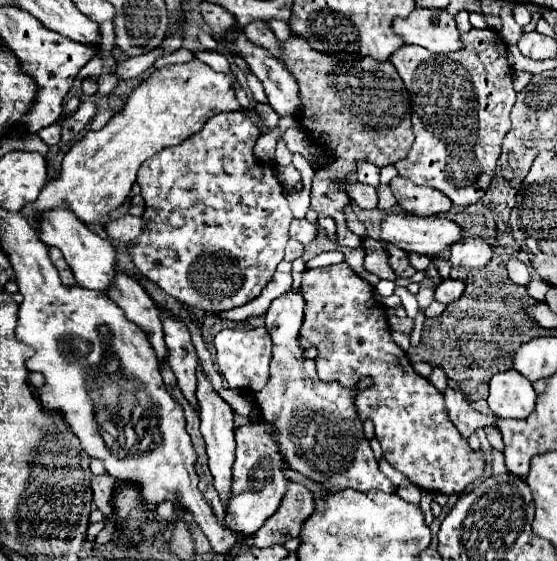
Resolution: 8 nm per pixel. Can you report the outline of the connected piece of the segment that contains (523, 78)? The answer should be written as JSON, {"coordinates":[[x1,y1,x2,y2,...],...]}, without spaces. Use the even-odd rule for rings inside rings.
{"coordinates":[[516,71,513,78,513,86,516,92,520,92,527,87,532,79,532,74,525,71]]}

